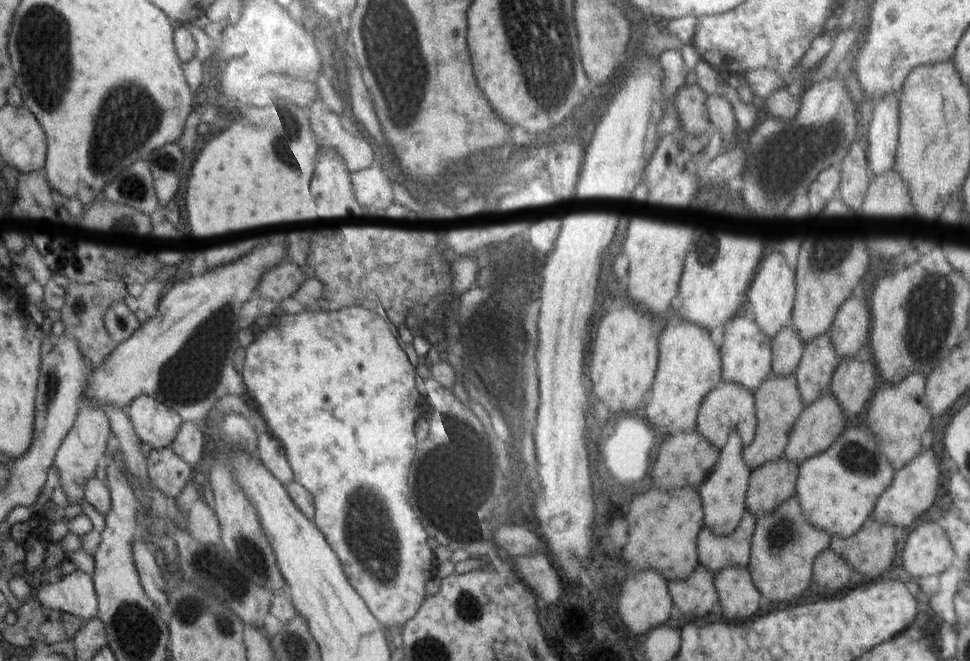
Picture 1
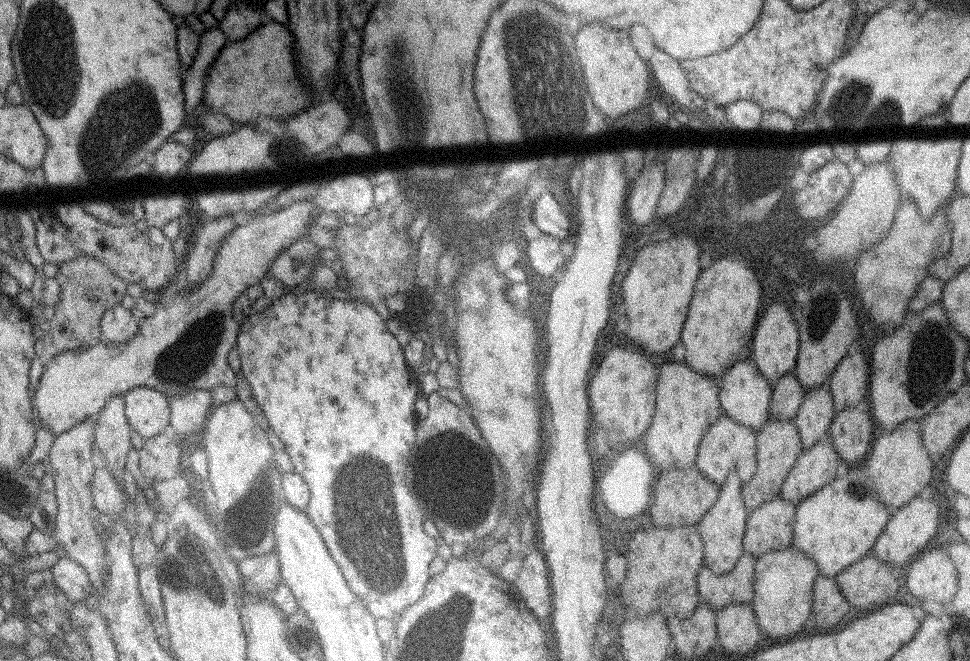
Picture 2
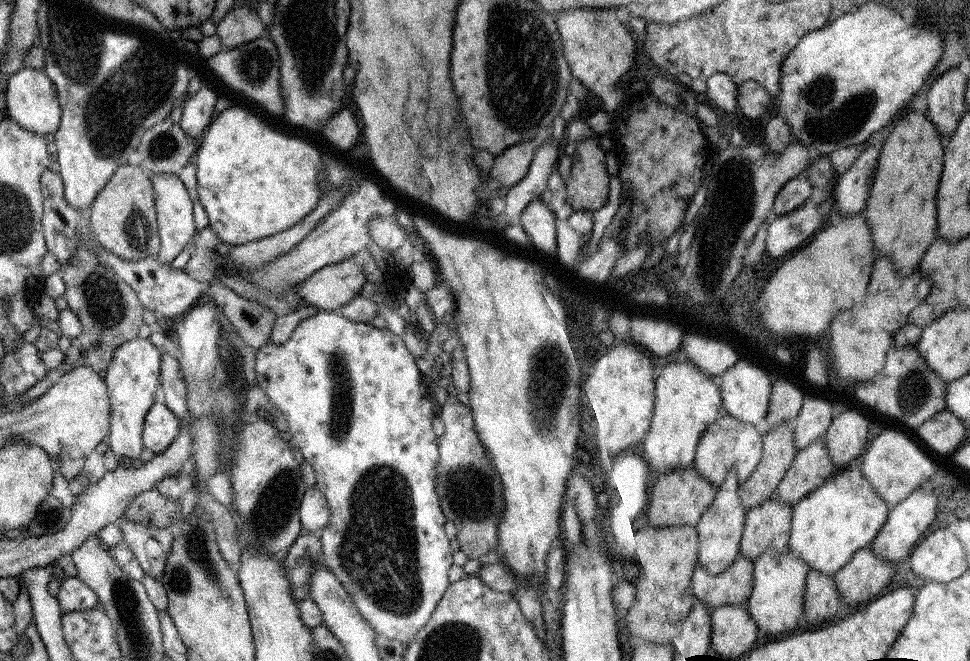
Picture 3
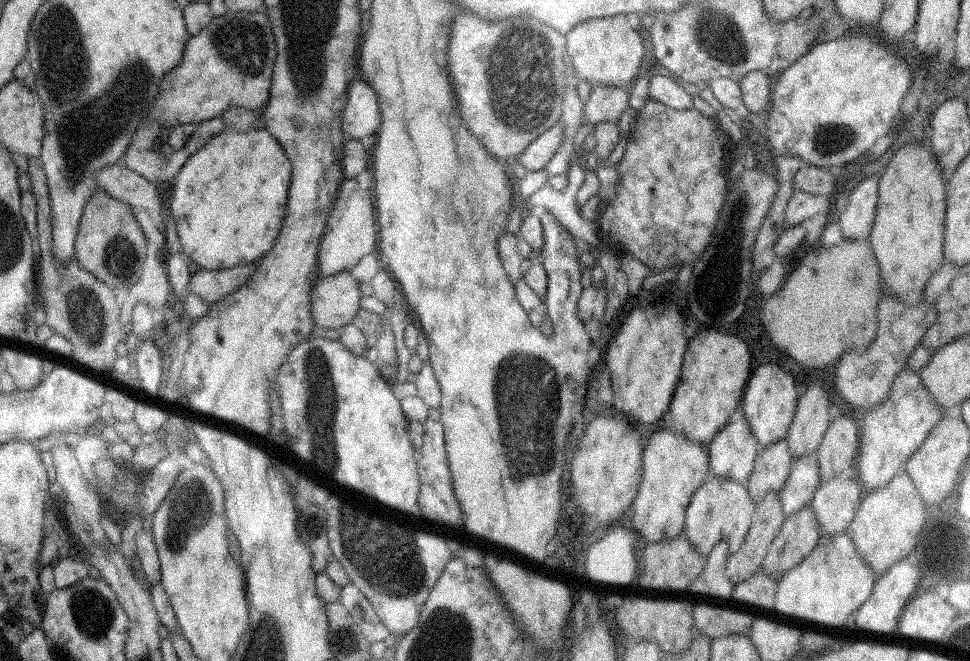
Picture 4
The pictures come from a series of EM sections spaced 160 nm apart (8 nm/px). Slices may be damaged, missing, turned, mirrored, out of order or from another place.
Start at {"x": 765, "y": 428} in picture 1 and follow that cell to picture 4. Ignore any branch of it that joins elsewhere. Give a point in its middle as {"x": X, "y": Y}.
{"x": 768, "y": 517}

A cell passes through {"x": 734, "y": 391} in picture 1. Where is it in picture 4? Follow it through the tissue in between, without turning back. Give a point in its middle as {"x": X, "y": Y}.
{"x": 723, "y": 510}

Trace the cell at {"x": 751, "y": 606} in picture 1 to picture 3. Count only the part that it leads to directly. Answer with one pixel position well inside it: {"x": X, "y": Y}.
{"x": 735, "y": 631}

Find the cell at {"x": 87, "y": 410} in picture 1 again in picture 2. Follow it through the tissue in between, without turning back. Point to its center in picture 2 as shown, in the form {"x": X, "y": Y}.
{"x": 71, "y": 462}

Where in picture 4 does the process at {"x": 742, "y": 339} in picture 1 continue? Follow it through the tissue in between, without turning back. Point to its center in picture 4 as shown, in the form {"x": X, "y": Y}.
{"x": 734, "y": 452}

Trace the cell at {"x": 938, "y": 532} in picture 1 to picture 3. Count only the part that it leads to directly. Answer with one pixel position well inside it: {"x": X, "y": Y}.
{"x": 939, "y": 557}

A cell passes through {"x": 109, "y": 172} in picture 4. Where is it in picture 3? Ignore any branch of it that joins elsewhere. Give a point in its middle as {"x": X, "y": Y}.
{"x": 177, "y": 216}

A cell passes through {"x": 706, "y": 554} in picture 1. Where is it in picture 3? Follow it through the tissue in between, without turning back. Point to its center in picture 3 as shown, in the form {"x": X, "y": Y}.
{"x": 733, "y": 588}

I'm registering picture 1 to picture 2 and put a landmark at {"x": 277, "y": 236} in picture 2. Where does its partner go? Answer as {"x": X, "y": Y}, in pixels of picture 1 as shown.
{"x": 285, "y": 258}

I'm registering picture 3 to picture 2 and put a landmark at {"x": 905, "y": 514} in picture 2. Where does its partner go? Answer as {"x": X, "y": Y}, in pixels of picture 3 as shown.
{"x": 910, "y": 488}

